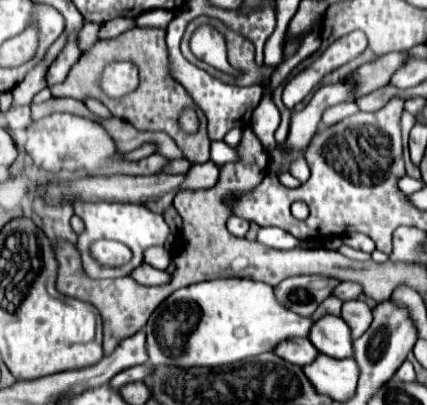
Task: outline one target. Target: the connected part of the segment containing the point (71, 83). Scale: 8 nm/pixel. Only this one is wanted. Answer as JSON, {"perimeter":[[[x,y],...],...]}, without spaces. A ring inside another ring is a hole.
{"perimeter":[[[131,28],[123,34],[119,34],[117,38],[109,38],[109,40],[99,40],[87,54],[83,54],[79,58],[79,62],[71,68],[69,76],[65,82],[51,86],[51,94],[55,98],[77,98],[83,100],[87,96],[93,96],[97,100],[101,100],[113,116],[117,118],[125,118],[127,122],[131,122],[137,130],[163,130],[167,132],[177,146],[183,150],[183,154],[187,156],[189,162],[193,164],[203,164],[209,160],[209,138],[207,138],[207,120],[203,116],[200,108],[194,105],[192,98],[187,96],[187,91],[183,86],[169,76],[167,70],[167,46],[165,46],[165,30],[161,28]],[[111,62],[131,62],[139,68],[139,88],[123,98],[107,98],[107,94],[103,94],[103,90],[99,90],[99,74],[103,72],[103,66],[109,66]],[[187,108],[196,110],[197,118],[199,118],[199,130],[195,134],[187,134],[181,130],[179,126],[179,114]]]}

